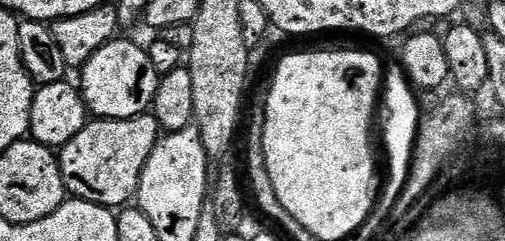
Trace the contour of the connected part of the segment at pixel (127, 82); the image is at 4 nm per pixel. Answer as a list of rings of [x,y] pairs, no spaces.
[[[116,40],[105,44],[101,52],[97,52],[83,65],[81,74],[83,100],[87,103],[88,111],[96,119],[136,118],[154,107],[161,75],[153,68],[147,50],[135,42]]]

